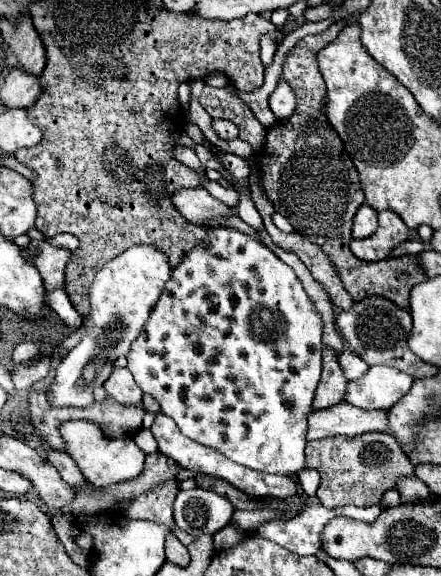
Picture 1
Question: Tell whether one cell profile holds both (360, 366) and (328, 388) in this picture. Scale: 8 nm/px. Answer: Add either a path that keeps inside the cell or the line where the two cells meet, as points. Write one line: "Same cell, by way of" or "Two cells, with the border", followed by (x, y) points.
Two cells, with the border (338, 353), (340, 369), (343, 371), (344, 377), (347, 378), (348, 381)

